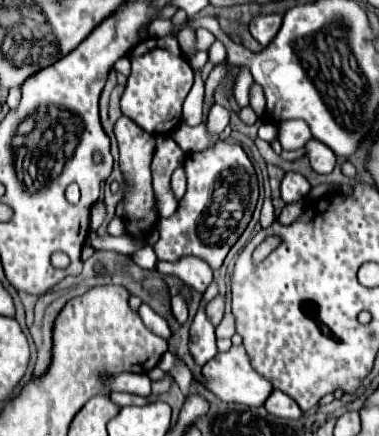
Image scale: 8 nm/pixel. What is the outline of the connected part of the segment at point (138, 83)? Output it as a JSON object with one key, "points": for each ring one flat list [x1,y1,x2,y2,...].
{"points":[[176,36,140,40,130,52,132,74,122,94,122,112,150,134,172,132,182,122,182,102,188,96,194,72,188,66]]}

